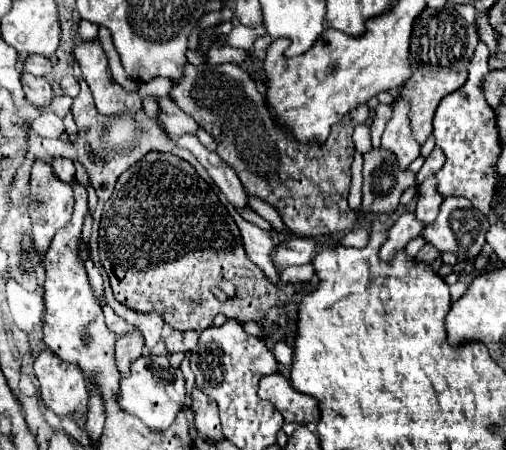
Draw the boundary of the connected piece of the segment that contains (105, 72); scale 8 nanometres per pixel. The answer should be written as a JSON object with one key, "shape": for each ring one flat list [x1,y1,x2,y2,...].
{"shape":[[100,39,78,43,74,47,74,57,82,69,84,81,88,83,100,113,136,113,142,107,142,101,134,91,126,91,112,79,112,73,108,69,108,57,102,49]]}

